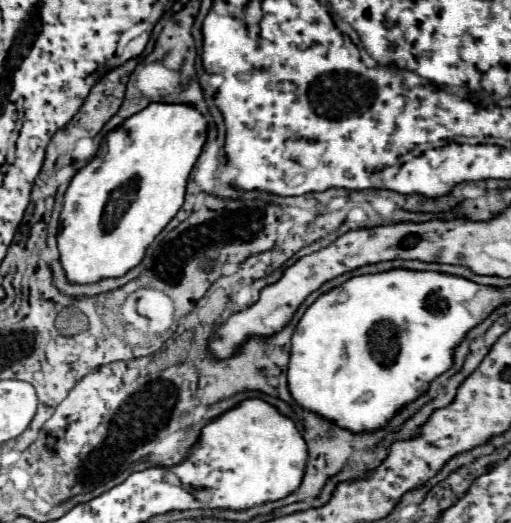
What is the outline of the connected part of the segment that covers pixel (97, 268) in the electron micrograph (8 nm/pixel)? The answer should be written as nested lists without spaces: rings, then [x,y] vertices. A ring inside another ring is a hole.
[[[152,102],[148,104],[144,110],[136,112],[134,116],[130,116],[128,120],[124,120],[118,128],[114,128],[112,132],[108,132],[104,146],[100,148],[100,152],[84,166],[76,172],[76,176],[72,178],[66,194],[64,194],[64,206],[62,206],[62,214],[60,214],[60,232],[58,232],[58,250],[60,250],[60,262],[66,270],[66,278],[74,284],[88,284],[88,282],[98,282],[102,278],[116,278],[116,276],[124,276],[130,268],[138,266],[146,248],[150,246],[150,242],[164,230],[164,226],[176,216],[176,212],[182,208],[184,204],[184,194],[186,194],[186,182],[188,176],[200,156],[200,150],[206,142],[206,132],[208,132],[208,124],[204,120],[204,116],[192,108],[190,104],[164,104],[164,102]]]

